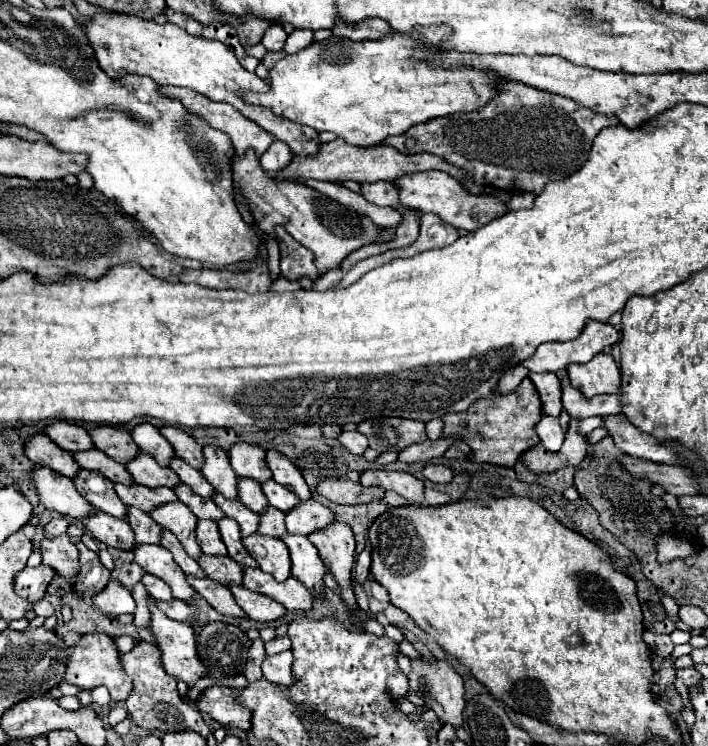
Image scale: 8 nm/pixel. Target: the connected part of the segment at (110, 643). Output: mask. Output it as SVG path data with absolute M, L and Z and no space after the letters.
M89 633L81 637L81 641L73 647L73 653L67 665L67 673L65 673L65 681L81 689L93 689L93 687L105 685L115 703L125 701L131 693L131 679L125 675L115 641L107 633Z

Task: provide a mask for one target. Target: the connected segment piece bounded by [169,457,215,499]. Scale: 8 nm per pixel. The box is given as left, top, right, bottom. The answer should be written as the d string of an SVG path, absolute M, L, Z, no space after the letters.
M175 457L169 467L171 467L171 469L179 475L179 479L181 479L185 485L189 485L197 495L201 495L201 497L205 497L205 499L211 499L211 497L215 495L215 489L205 481L205 477L203 477L197 469L189 467L183 459Z

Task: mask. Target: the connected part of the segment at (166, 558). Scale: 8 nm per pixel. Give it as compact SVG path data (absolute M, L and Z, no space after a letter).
M137 545L133 549L135 561L145 569L145 573L151 573L159 579L163 579L169 587L175 599L191 601L197 597L195 589L187 583L181 569L177 569L177 563L173 561L173 555L161 547L161 545Z

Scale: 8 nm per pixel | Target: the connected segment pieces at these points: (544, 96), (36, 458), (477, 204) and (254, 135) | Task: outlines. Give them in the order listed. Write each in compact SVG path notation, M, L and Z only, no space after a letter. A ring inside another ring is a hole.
M509 81L483 109L431 119L411 127L409 135L389 137L385 143L403 153L433 153L469 171L481 185L489 183L509 193L529 191L539 195L547 181L561 181L573 175L587 161L597 133L617 123L617 117L593 113L569 97ZM409 137L415 139L415 145L407 149L405 141Z
M35 435L25 445L25 455L41 467L49 467L69 479L75 479L81 467L73 459L71 453L65 453L61 447L57 447L53 441L49 441L47 435Z
M421 171L415 175L405 175L405 177L397 179L395 183L399 185L403 205L415 207L423 213L435 213L445 223L449 223L457 229L475 231L475 229L491 223L493 219L503 217L509 211L509 207L503 201L499 201L495 195L473 195L457 179L453 179L451 175L447 175L443 171Z
M183 89L183 107L187 107L187 111L193 115L203 117L213 129L227 133L235 153L245 153L251 147L257 157L261 157L273 143L269 133L265 133L259 125L253 125L253 121L243 117L237 109L225 103L213 103L193 89Z

